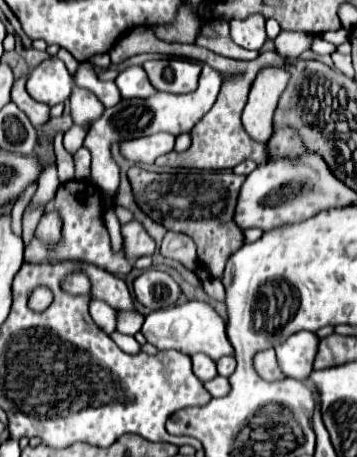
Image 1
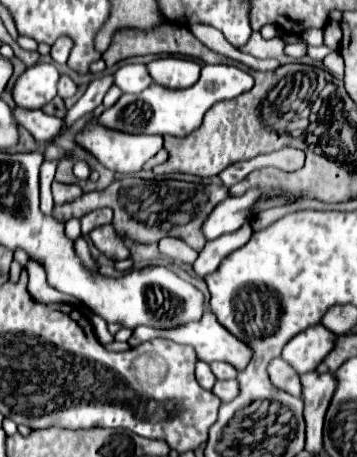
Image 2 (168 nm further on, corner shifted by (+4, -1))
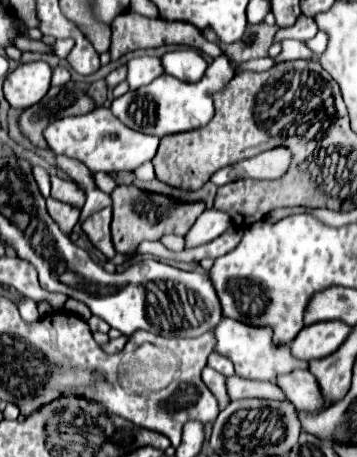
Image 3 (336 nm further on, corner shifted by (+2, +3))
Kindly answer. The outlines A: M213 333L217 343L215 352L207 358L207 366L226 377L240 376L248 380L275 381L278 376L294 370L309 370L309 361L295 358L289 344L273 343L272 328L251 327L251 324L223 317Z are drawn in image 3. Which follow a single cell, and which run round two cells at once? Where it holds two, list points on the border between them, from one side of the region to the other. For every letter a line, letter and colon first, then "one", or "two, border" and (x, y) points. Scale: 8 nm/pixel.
A: two, border (215, 351), (225, 355), (230, 360), (235, 375)

